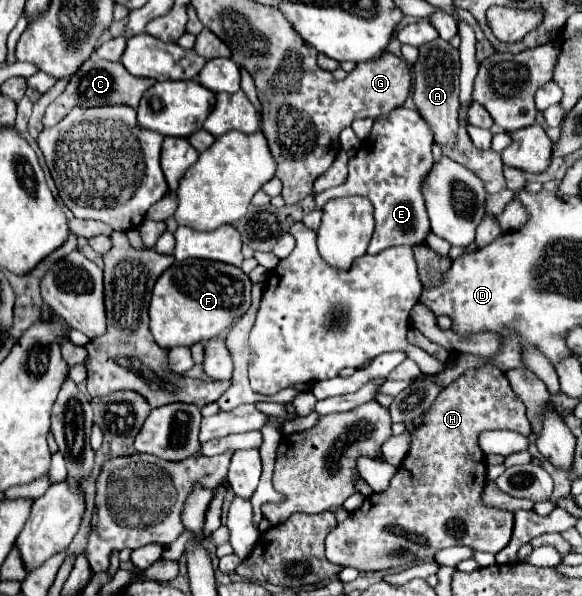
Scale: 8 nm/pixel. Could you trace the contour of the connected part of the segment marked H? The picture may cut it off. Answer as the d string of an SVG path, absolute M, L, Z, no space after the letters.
M478 367L474 371L466 371L466 375L460 375L454 383L442 389L442 393L428 409L426 419L420 425L410 423L408 429L412 431L410 451L402 461L398 473L394 475L390 487L382 493L372 493L370 497L366 497L364 505L352 511L348 519L344 523L338 523L338 527L326 537L326 557L332 563L342 567L356 567L360 571L378 571L378 569L390 569L398 565L408 565L418 559L424 561L434 557L434 561L438 561L440 565L456 567L462 559L472 557L470 547L478 551L498 553L508 545L512 535L514 515L510 511L488 509L480 503L480 491L486 481L486 457L478 449L478 431L512 429L512 431L526 431L526 435L532 433L530 421L526 417L526 407L512 391L506 375L496 367Z

